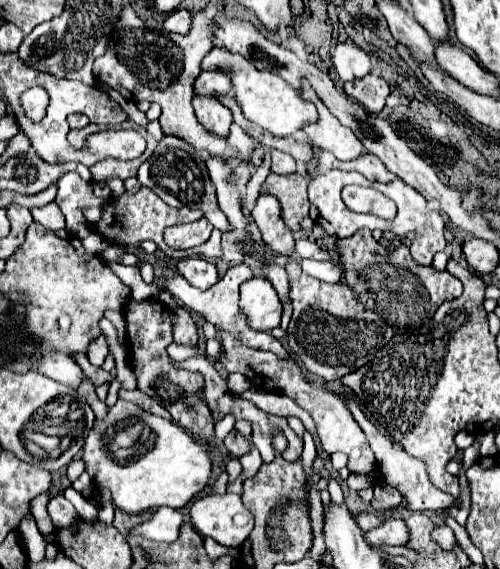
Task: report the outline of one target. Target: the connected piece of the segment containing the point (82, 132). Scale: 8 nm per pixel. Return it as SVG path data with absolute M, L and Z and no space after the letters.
M87 125L85 129L71 129L69 131L69 143L76 149L84 147L87 137L93 133L93 125Z

